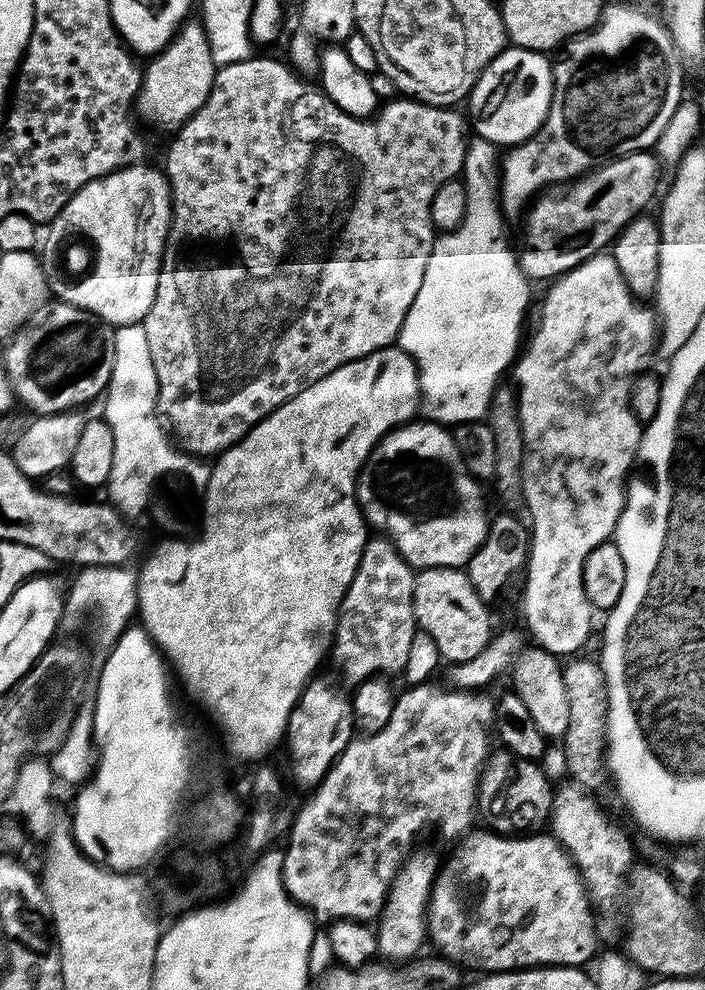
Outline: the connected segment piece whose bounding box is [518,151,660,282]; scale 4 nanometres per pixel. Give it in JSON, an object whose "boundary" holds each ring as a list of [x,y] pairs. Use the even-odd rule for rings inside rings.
{"boundary":[[[651,151],[636,152],[611,159],[590,172],[587,178],[573,183],[565,196],[554,196],[540,202],[538,200],[531,207],[526,218],[528,225],[524,228],[524,249],[518,252],[518,263],[529,281],[555,281],[557,276],[563,276],[592,256],[601,255],[632,220],[643,217],[649,211],[648,203],[655,198],[656,183],[660,180],[660,164],[652,155]]]}

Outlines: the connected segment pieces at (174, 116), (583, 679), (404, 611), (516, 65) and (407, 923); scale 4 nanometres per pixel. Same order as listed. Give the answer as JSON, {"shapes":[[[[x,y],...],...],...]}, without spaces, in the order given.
{"shapes":[[[[187,21],[171,43],[147,64],[134,105],[135,113],[158,129],[175,133],[205,104],[216,77],[218,66],[210,54],[209,38],[203,25],[199,21]]],[[[572,658],[563,665],[566,698],[570,702],[570,726],[564,731],[564,764],[573,781],[585,790],[596,790],[606,782],[608,687],[599,663]]],[[[379,534],[380,536],[373,535],[369,539],[368,545],[364,547],[364,553],[360,559],[358,570],[354,574],[354,582],[350,582],[350,590],[346,590],[346,594],[342,598],[342,606],[340,607],[340,614],[336,617],[336,635],[334,643],[330,649],[330,660],[336,663],[336,668],[340,672],[344,672],[344,680],[350,686],[357,686],[363,680],[368,680],[377,674],[392,674],[388,672],[396,672],[396,674],[403,673],[406,666],[406,658],[410,658],[410,642],[414,642],[418,631],[416,622],[416,615],[414,614],[414,582],[416,581],[416,572],[412,565],[407,564],[400,553],[396,551],[396,545],[392,543],[387,535]]],[[[508,46],[482,70],[466,101],[470,128],[477,137],[497,146],[522,144],[543,129],[555,94],[554,72],[548,59],[541,52]]],[[[415,849],[404,861],[388,891],[387,902],[376,924],[378,954],[391,964],[407,963],[415,959],[427,943],[427,909],[432,893],[432,884],[440,869],[440,860],[435,854]]]]}

